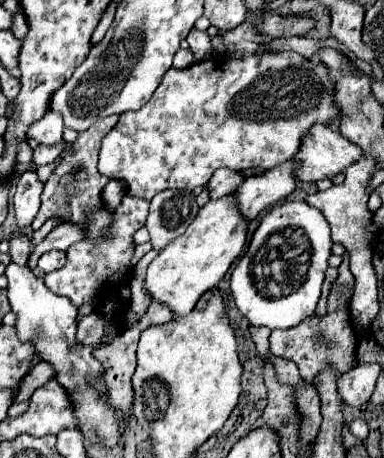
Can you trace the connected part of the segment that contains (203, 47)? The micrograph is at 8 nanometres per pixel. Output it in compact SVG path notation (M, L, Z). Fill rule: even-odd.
M193 29L193 31L187 35L187 43L189 43L189 49L191 49L193 55L195 55L195 63L203 61L205 57L209 57L209 55L213 53L211 37L207 35L207 31Z

